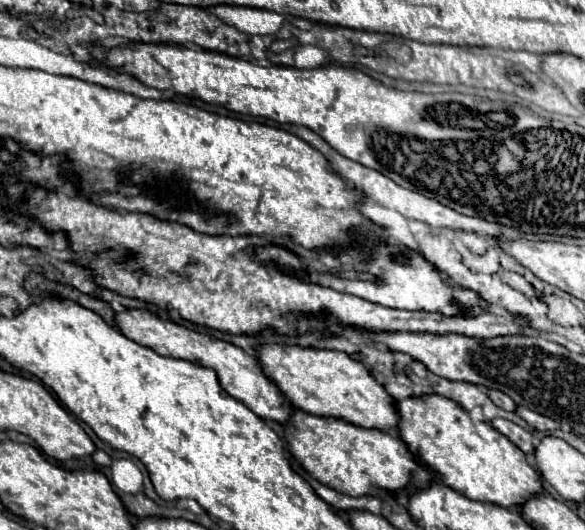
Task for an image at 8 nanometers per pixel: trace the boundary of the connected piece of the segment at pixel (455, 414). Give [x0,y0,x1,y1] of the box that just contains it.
[395,395,541,507]

